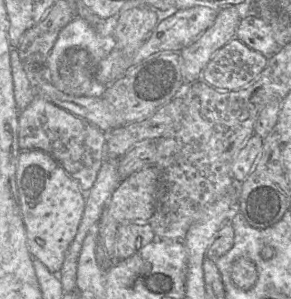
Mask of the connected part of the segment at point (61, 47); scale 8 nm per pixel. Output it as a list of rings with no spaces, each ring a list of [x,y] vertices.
[[[75,17],[60,32],[57,40],[48,55],[44,67],[49,73],[49,82],[58,90],[68,95],[102,97],[107,86],[98,83],[95,79],[95,71],[100,61],[115,48],[113,36],[102,36],[86,20]]]

